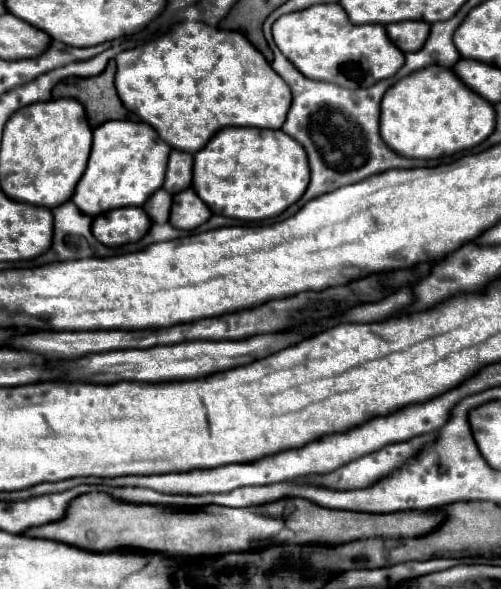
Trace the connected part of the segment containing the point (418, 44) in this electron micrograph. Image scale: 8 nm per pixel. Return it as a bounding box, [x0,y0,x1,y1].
[386,21,430,53]

